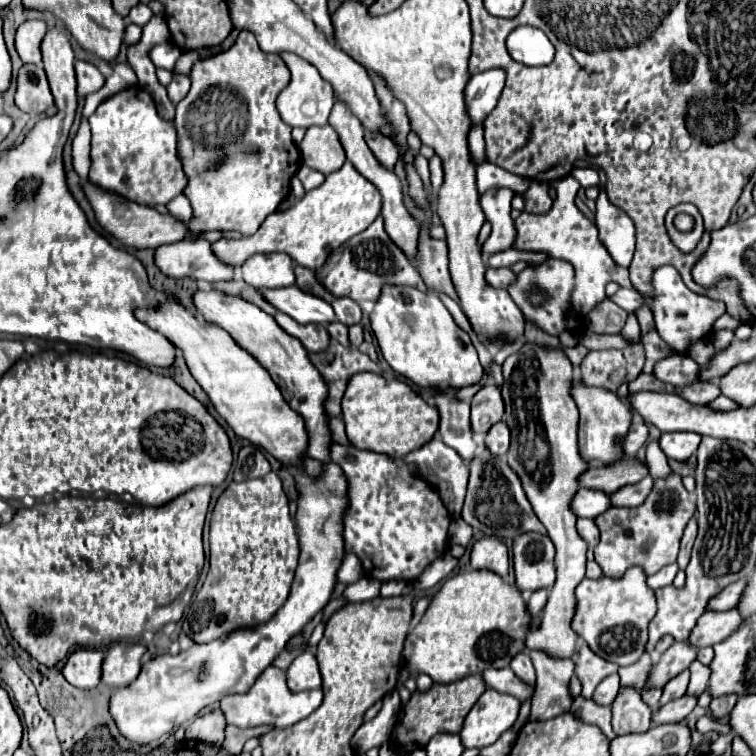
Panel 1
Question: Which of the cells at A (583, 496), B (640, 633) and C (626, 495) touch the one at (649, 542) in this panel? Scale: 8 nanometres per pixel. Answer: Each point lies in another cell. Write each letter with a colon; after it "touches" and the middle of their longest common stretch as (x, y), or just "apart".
A: touches (603, 512)
B: touches (625, 572)
C: touches (641, 504)

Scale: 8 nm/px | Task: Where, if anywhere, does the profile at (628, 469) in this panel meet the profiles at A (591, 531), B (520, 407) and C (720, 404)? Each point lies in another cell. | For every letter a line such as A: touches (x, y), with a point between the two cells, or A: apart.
A: apart
B: touches (582, 474)
C: apart

